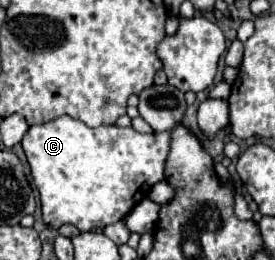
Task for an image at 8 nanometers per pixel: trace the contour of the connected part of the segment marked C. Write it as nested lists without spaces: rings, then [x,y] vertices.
[[[63,115],[41,125],[31,125],[21,145],[41,197],[45,225],[51,229],[59,229],[61,225],[75,225],[79,231],[93,231],[121,221],[141,199],[149,195],[155,183],[163,181],[165,159],[169,153],[169,133],[165,131],[145,135],[137,133],[133,127],[115,125],[99,125],[91,129],[85,123]]]

